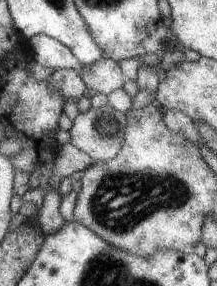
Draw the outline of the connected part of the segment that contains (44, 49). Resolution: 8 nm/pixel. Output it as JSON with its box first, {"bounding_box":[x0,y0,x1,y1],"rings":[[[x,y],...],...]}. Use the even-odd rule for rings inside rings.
{"bounding_box":[29,33,79,74],"rings":[[[36,33],[29,38],[29,45],[31,58],[44,68],[51,68],[53,71],[70,70],[74,74],[79,69],[79,62],[70,49],[54,37]]]}

